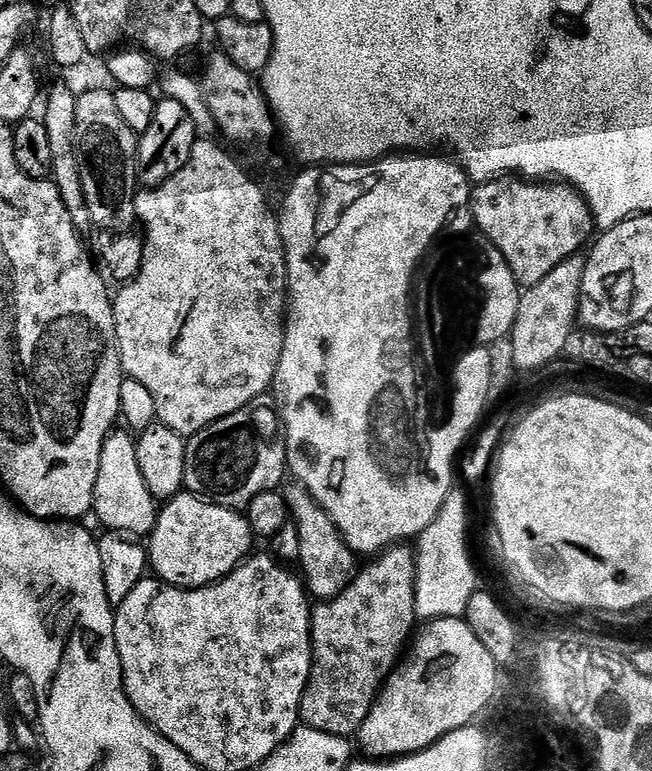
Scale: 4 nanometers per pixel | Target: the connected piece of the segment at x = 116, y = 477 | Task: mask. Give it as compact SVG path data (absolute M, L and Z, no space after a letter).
M114 430L102 446L98 462L98 482L94 482L92 512L100 524L112 534L123 534L129 538L151 537L158 515L158 501L146 490L142 470L138 470L138 454L133 433Z

